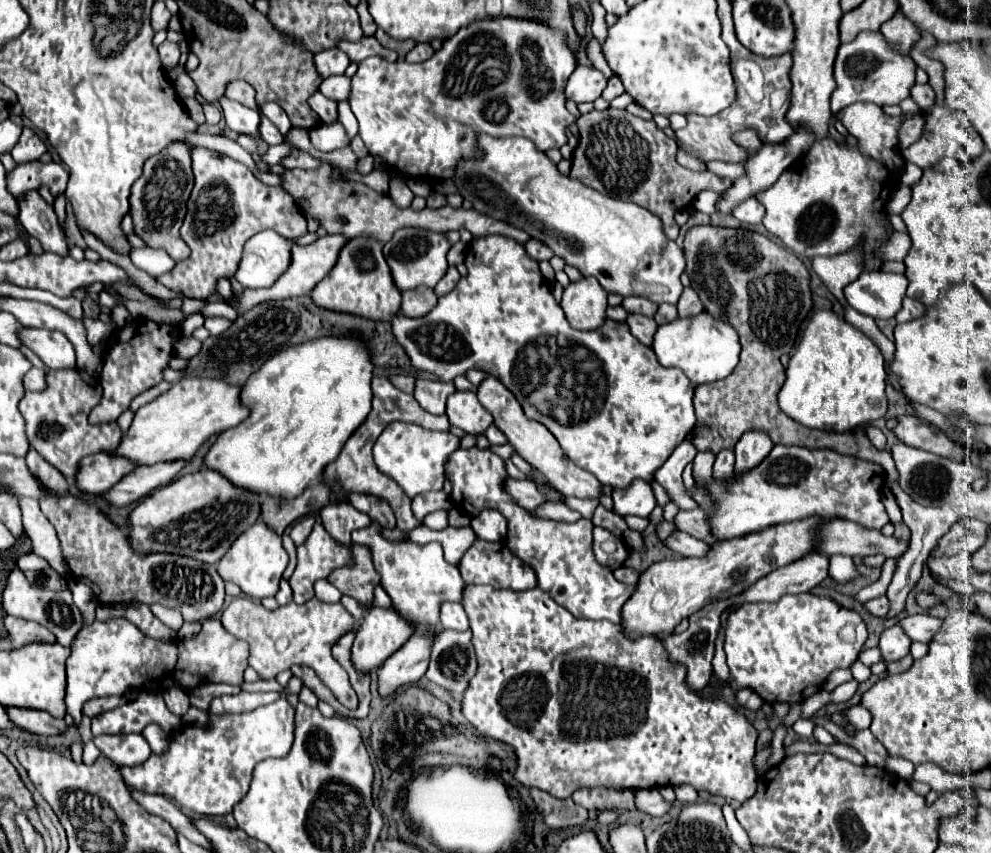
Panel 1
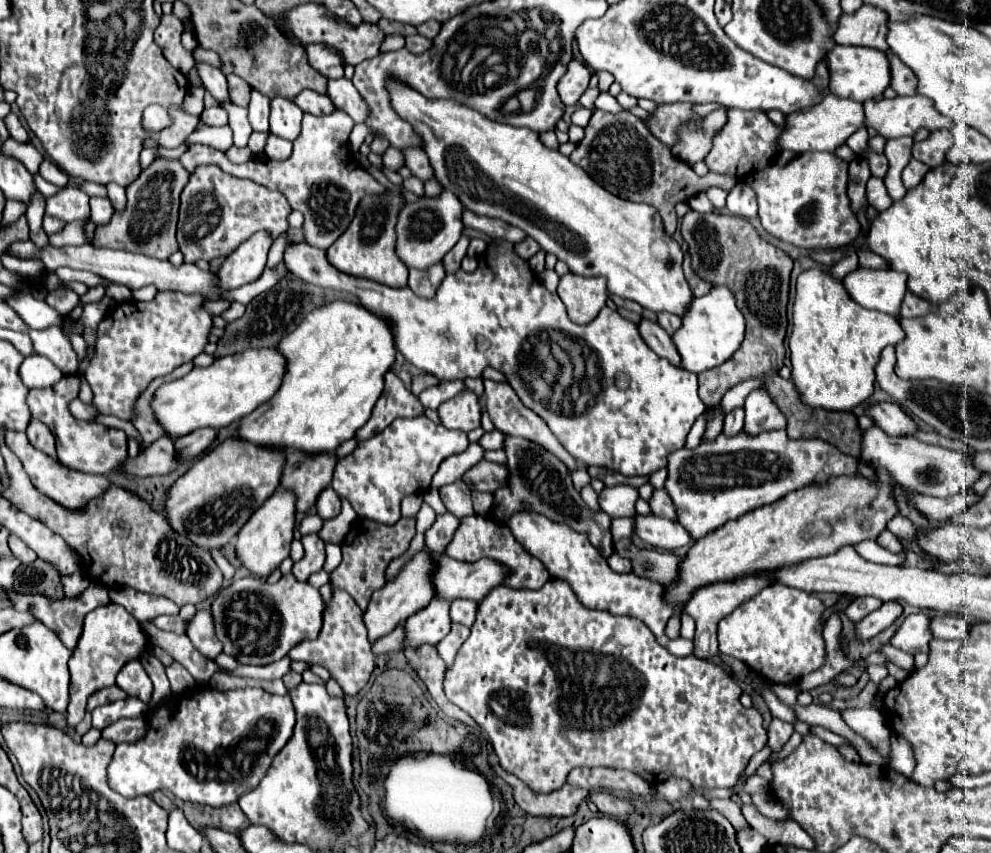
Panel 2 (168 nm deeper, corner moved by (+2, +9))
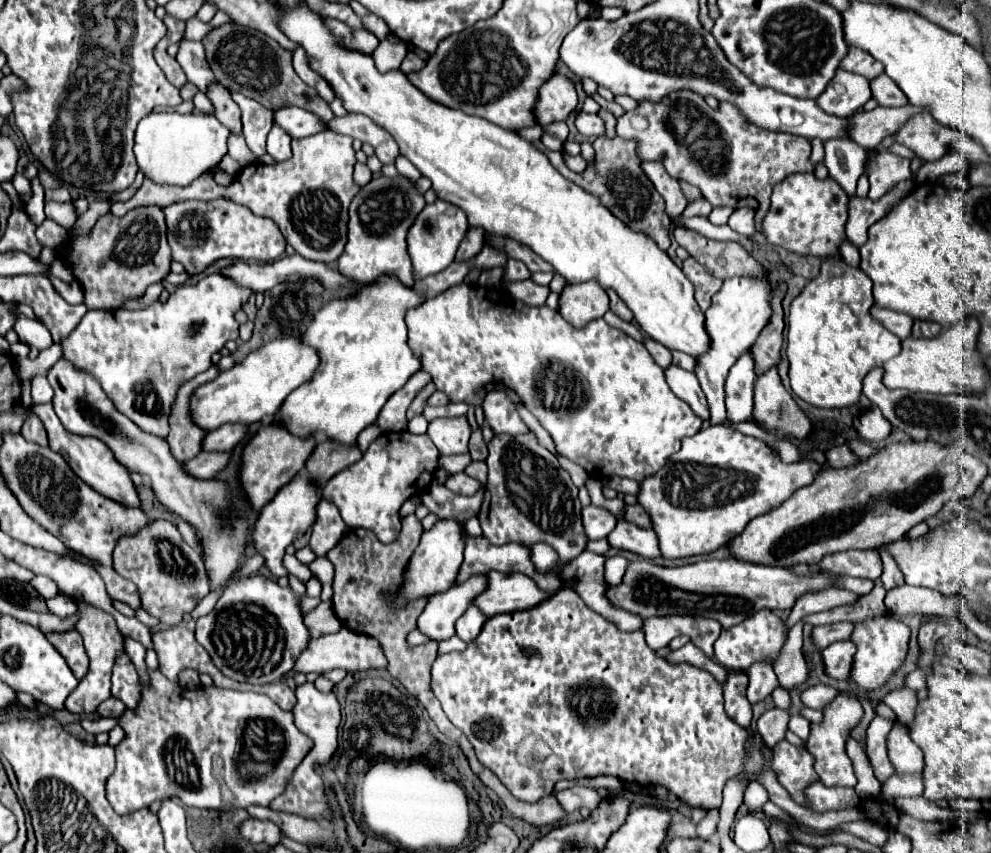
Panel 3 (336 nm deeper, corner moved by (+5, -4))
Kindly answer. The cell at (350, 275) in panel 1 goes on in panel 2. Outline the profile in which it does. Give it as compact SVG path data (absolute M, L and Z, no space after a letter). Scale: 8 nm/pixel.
M392 189L384 197L364 197L356 209L356 217L352 219L350 227L326 251L328 263L352 277L372 279L376 283L384 283L396 289L406 287L408 267L404 267L404 263L400 263L394 253L394 225L402 203L404 199L396 189Z

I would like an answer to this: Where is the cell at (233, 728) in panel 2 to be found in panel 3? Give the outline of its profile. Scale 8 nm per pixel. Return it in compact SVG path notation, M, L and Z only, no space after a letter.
M147 668L147 676L149 676L149 684L141 684L141 700L137 704L135 710L127 710L121 720L119 726L125 732L125 740L121 740L121 744L115 746L115 756L117 756L117 768L113 772L113 776L107 780L107 800L113 806L113 810L117 814L131 814L135 810L147 808L151 802L155 800L163 800L165 796L169 798L179 798L185 806L193 806L193 808L211 808L211 810L221 810L221 808L247 808L249 804L271 804L281 792L285 792L287 784L291 782L291 776L297 768L297 764L307 756L307 752L313 748L313 740L303 734L295 724L293 724L293 712L285 712L281 710L269 696L263 694L255 694L255 692L239 692L239 690L223 690L217 686L199 686L199 688L181 688L177 682L167 680L159 670L151 670Z

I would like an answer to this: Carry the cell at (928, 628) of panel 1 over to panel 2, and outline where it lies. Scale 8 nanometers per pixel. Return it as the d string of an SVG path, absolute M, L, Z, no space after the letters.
M942 615L930 619L930 631L938 639L964 639L970 631L970 623L960 615Z

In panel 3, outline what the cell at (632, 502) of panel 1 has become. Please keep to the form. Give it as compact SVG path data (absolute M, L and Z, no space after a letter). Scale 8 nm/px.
M593 504L583 508L583 528L589 540L607 538L609 532L615 528L615 524L617 524L617 518L609 510Z

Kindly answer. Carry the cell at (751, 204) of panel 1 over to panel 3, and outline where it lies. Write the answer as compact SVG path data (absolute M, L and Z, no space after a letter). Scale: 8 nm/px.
M739 208L729 218L731 230L735 230L741 236L751 238L755 234L755 222L753 222L753 210L751 208Z

